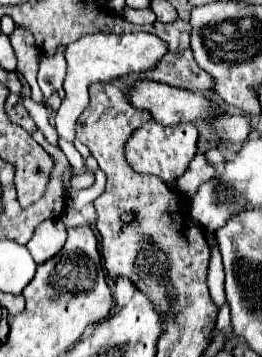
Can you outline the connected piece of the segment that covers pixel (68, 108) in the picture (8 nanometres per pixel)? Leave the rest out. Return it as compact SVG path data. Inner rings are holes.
M131 32L128 34L91 34L83 36L77 42L67 46L67 76L63 88L67 96L63 98L61 108L55 116L55 130L61 138L73 142L75 124L79 114L87 108L87 88L93 82L113 82L129 74L143 74L155 68L161 58L167 54L167 44L160 38L147 32Z

